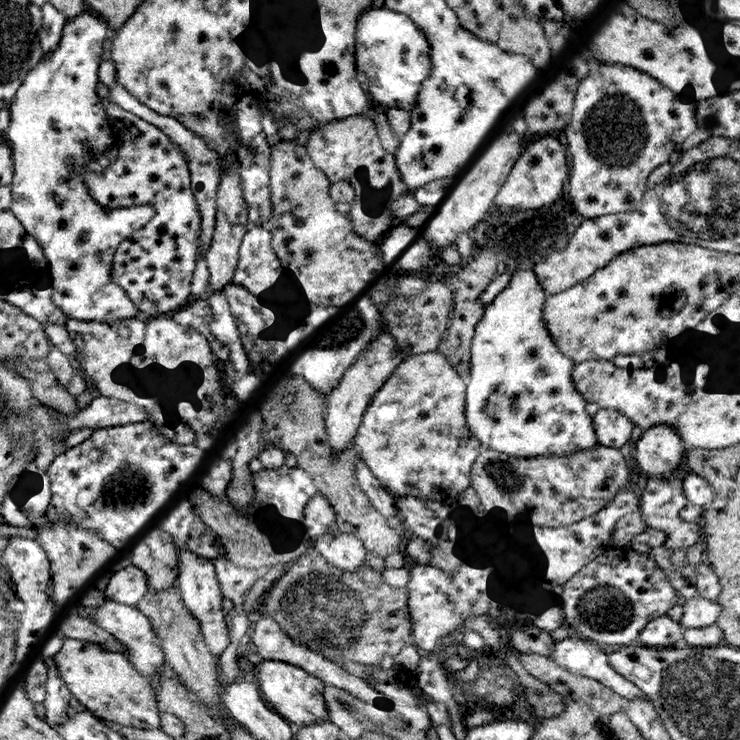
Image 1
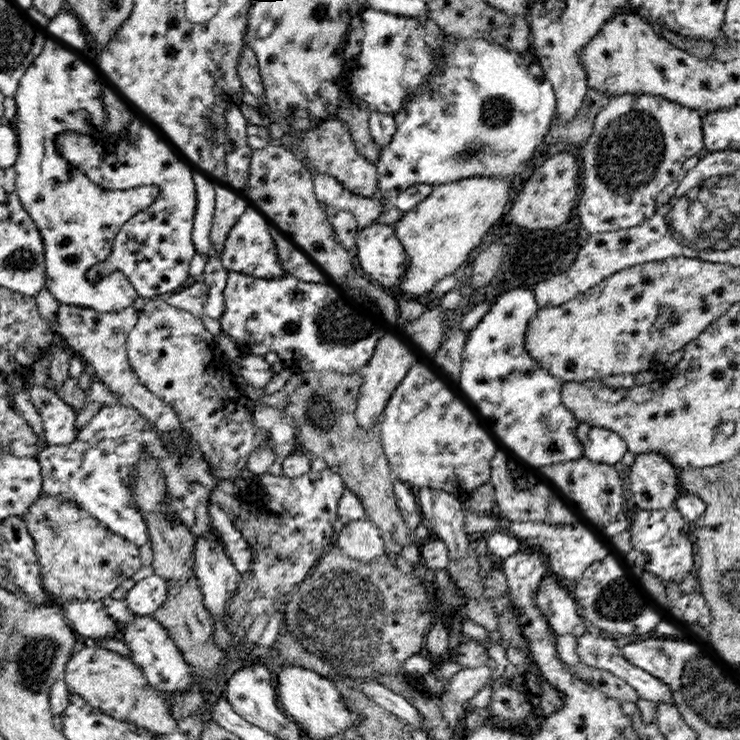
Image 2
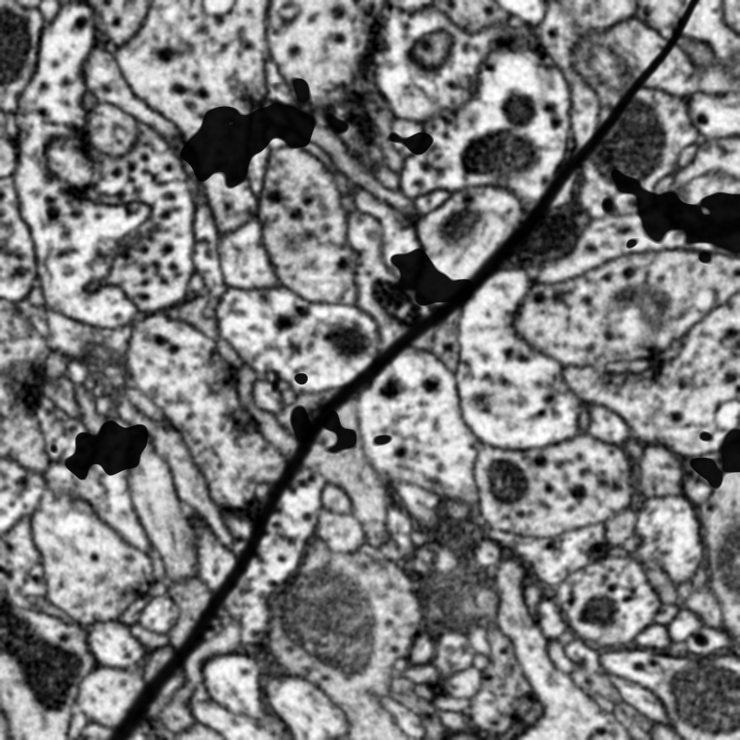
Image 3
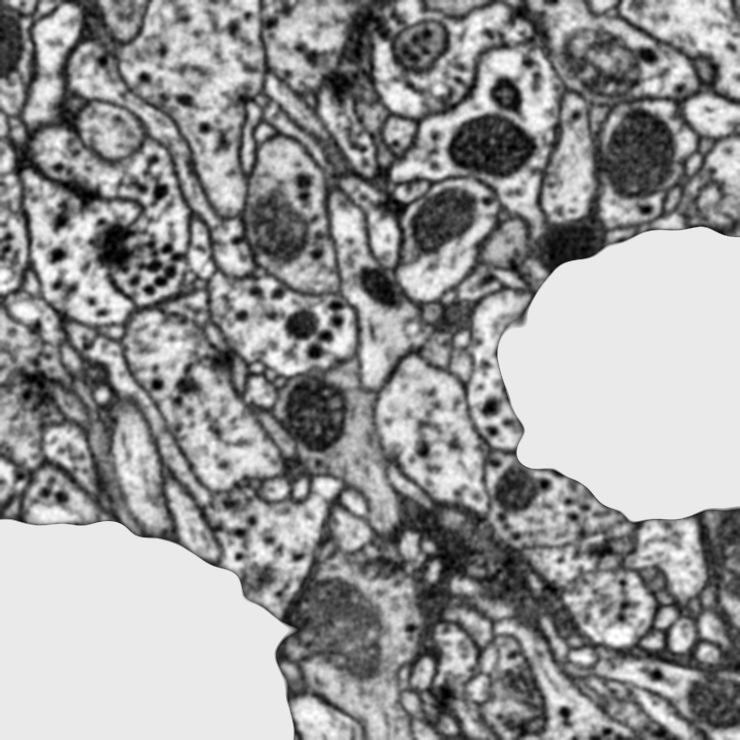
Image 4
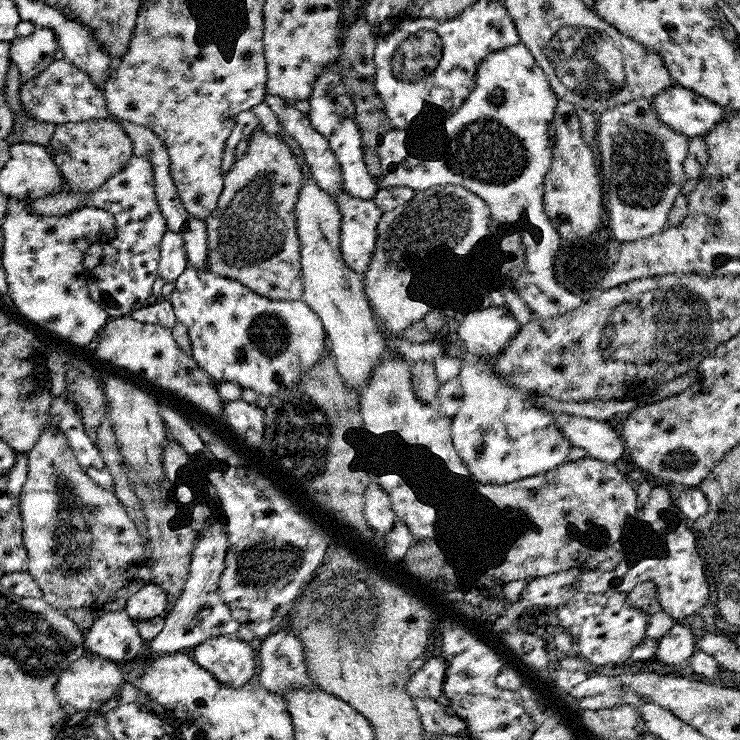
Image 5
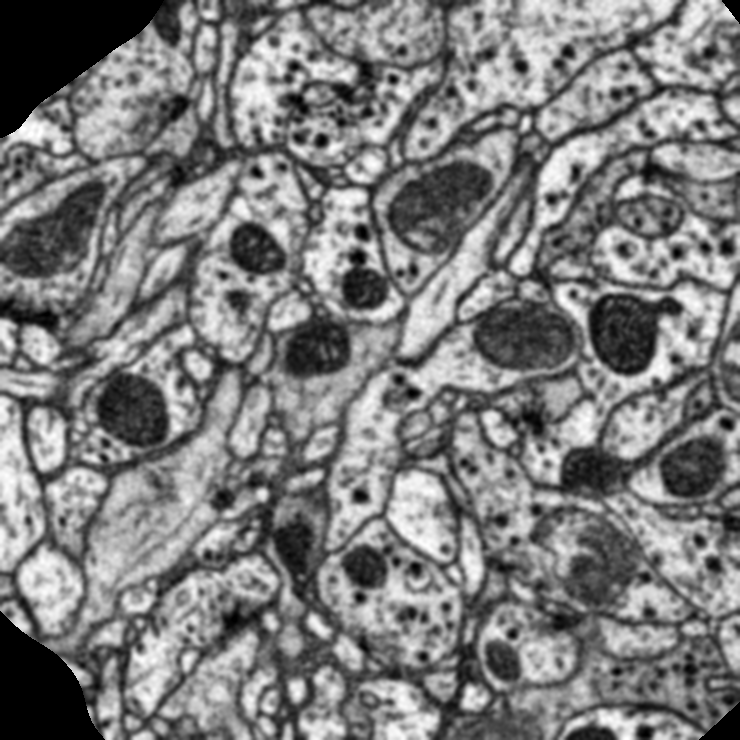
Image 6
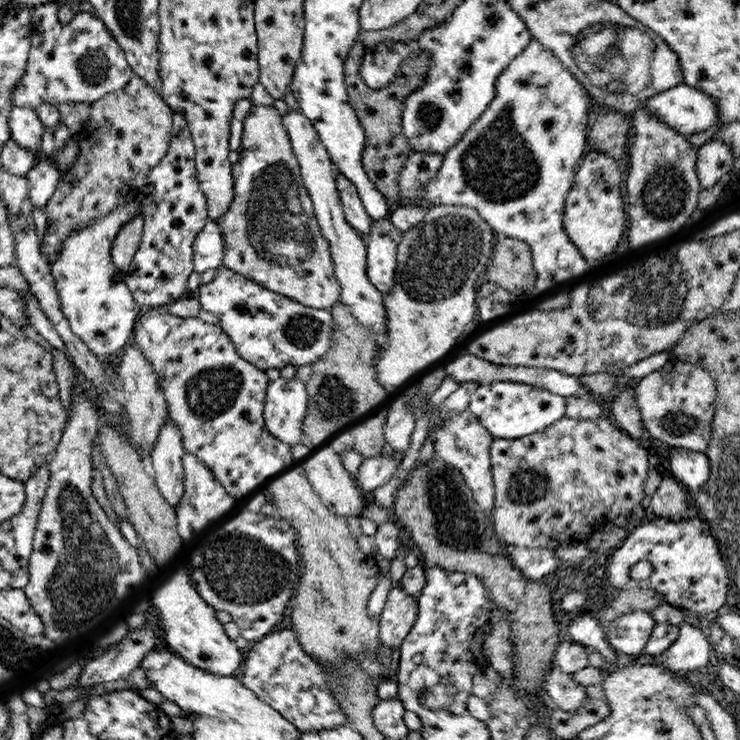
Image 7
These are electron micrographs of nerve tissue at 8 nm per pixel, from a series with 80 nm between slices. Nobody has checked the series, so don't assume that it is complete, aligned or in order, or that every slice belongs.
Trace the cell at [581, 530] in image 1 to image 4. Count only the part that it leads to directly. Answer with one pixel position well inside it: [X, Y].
[559, 565]

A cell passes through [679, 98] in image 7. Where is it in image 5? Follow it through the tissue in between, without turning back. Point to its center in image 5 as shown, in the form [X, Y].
[681, 108]

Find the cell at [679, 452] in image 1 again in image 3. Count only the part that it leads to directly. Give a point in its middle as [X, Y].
[662, 475]

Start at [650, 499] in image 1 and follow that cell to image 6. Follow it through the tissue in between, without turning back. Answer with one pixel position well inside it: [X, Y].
[405, 723]

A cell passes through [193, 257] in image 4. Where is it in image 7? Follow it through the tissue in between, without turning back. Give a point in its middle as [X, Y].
[210, 243]

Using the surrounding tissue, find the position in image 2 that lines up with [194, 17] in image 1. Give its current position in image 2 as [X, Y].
[179, 21]

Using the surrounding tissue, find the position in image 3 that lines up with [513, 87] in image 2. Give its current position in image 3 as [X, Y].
[530, 90]

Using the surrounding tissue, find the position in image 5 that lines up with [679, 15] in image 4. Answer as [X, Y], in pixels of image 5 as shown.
[663, 11]

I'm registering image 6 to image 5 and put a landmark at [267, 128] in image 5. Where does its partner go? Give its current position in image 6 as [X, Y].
[511, 142]

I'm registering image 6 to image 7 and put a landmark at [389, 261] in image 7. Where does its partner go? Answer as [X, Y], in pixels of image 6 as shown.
[484, 306]

